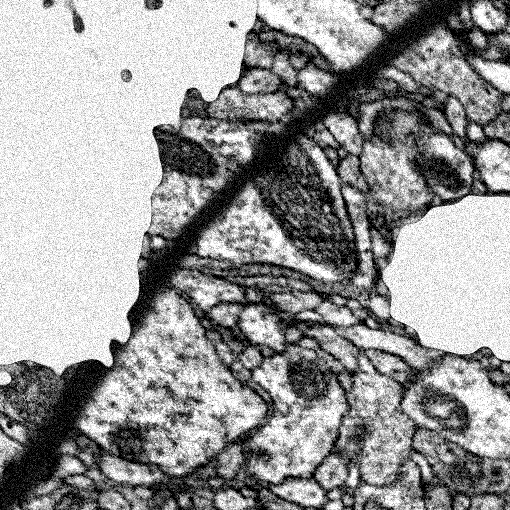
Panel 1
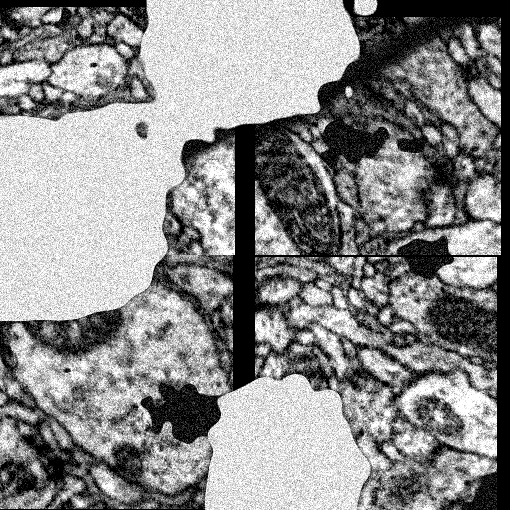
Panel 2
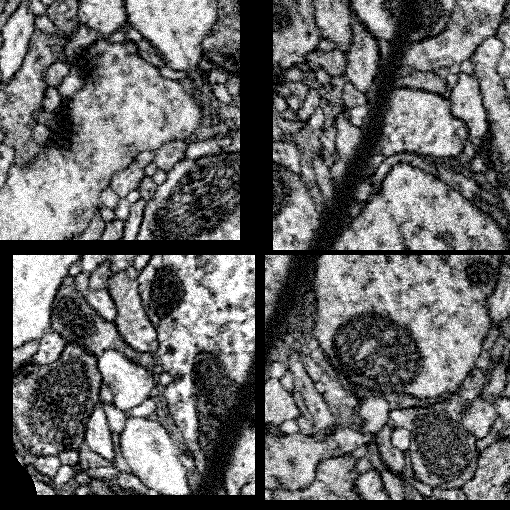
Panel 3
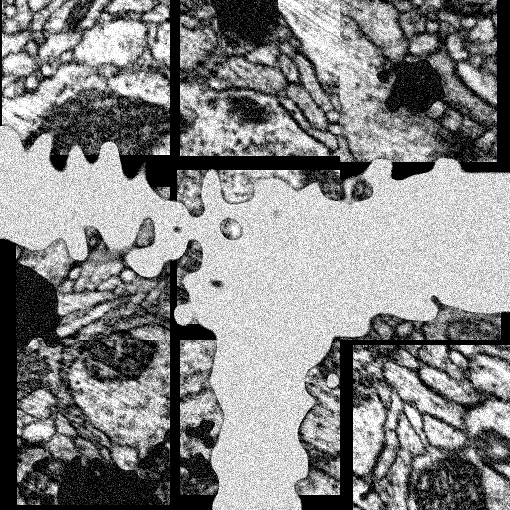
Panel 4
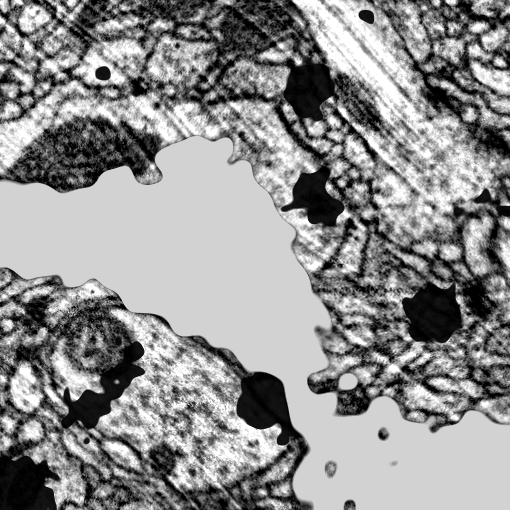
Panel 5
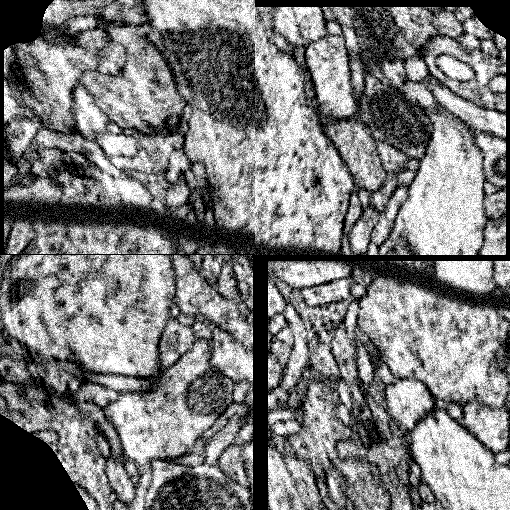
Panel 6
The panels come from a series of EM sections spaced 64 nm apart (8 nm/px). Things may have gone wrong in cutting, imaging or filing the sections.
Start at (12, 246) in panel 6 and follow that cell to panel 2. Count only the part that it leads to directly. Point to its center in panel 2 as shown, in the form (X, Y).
(109, 482)

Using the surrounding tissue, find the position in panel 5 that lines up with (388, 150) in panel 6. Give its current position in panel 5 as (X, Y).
(278, 49)

